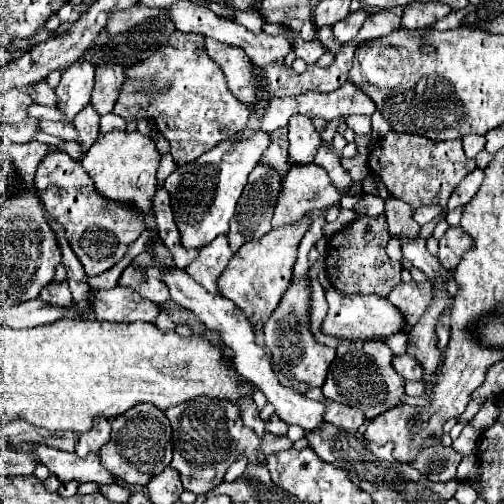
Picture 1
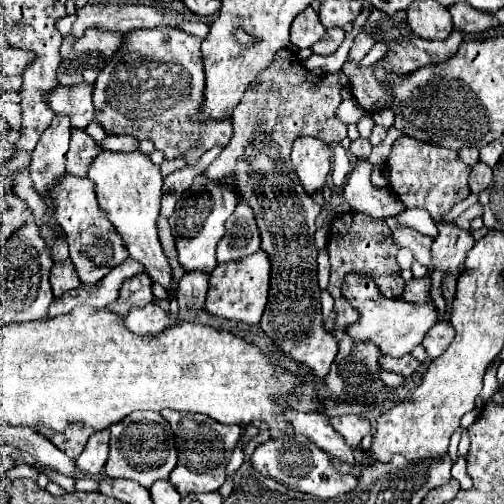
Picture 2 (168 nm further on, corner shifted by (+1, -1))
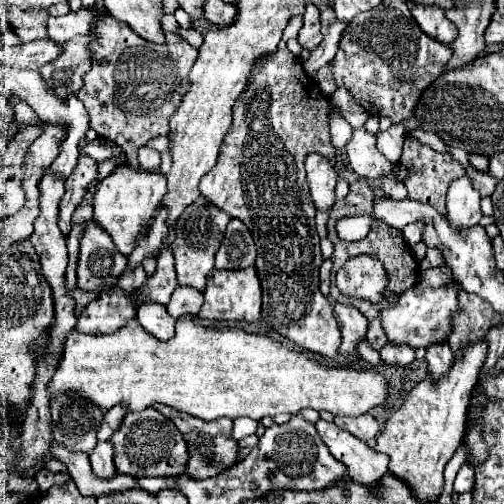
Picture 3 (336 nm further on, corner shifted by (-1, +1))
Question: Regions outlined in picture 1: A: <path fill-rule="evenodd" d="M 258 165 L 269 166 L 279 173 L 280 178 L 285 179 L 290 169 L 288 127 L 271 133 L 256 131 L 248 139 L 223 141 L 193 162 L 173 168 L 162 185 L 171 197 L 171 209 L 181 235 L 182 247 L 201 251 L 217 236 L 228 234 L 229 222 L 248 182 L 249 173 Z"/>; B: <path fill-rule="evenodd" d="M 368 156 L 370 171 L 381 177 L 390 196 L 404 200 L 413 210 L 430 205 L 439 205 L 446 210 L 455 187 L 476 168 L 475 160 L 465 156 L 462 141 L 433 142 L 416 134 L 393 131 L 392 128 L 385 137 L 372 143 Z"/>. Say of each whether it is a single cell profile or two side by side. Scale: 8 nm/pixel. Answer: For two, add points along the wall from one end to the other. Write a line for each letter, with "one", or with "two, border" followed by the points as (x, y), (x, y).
A: two, border (270, 133), (268, 145), (258, 159), (258, 164)
B: one

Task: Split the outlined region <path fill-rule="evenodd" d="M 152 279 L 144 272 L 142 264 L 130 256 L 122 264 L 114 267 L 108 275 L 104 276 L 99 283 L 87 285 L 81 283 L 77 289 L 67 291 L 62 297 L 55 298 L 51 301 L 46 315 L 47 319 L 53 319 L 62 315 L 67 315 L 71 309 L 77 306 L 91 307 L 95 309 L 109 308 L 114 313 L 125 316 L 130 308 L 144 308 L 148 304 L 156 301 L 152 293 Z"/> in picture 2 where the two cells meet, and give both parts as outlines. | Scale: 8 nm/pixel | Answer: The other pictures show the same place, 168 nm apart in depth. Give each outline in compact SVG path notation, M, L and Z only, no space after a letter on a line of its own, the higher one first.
M128 256L122 264L114 267L114 270L104 276L99 283L93 285L81 283L77 289L67 291L62 297L53 299L46 318L53 319L67 315L71 309L77 306L110 309L119 296L123 281L140 272L144 272L142 264Z
M140 272L138 275L125 279L120 288L119 296L110 310L118 315L125 316L130 308L144 308L146 305L155 302L152 282L146 272Z

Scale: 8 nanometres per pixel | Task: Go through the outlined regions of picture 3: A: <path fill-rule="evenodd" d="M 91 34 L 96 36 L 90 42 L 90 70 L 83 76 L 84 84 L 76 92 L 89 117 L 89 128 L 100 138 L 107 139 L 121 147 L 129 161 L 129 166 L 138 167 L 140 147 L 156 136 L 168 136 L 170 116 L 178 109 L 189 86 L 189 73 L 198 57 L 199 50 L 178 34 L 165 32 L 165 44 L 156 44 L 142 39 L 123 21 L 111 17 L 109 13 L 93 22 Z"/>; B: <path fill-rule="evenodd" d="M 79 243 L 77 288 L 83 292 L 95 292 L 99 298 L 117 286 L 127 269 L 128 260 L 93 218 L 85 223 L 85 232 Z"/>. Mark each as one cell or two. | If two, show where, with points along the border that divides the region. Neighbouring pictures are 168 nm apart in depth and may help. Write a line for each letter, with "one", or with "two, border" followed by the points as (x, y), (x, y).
A: one
B: one

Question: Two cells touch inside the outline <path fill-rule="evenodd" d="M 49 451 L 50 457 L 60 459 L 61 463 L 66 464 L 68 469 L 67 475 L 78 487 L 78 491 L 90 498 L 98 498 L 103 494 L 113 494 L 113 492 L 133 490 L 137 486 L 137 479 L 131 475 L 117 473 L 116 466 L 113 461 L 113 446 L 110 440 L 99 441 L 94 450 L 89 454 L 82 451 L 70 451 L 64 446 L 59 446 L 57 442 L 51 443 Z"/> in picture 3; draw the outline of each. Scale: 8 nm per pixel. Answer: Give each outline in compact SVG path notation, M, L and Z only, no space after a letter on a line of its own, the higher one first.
M98 440L94 450L89 453L89 461L98 478L109 480L116 476L117 470L113 461L113 446L110 440Z
M57 442L51 444L50 457L60 459L61 463L66 464L67 475L76 484L78 491L86 497L98 498L103 494L133 490L137 486L135 477L121 473L117 473L114 478L109 480L100 479L91 467L88 453L67 450L66 447L59 446Z

